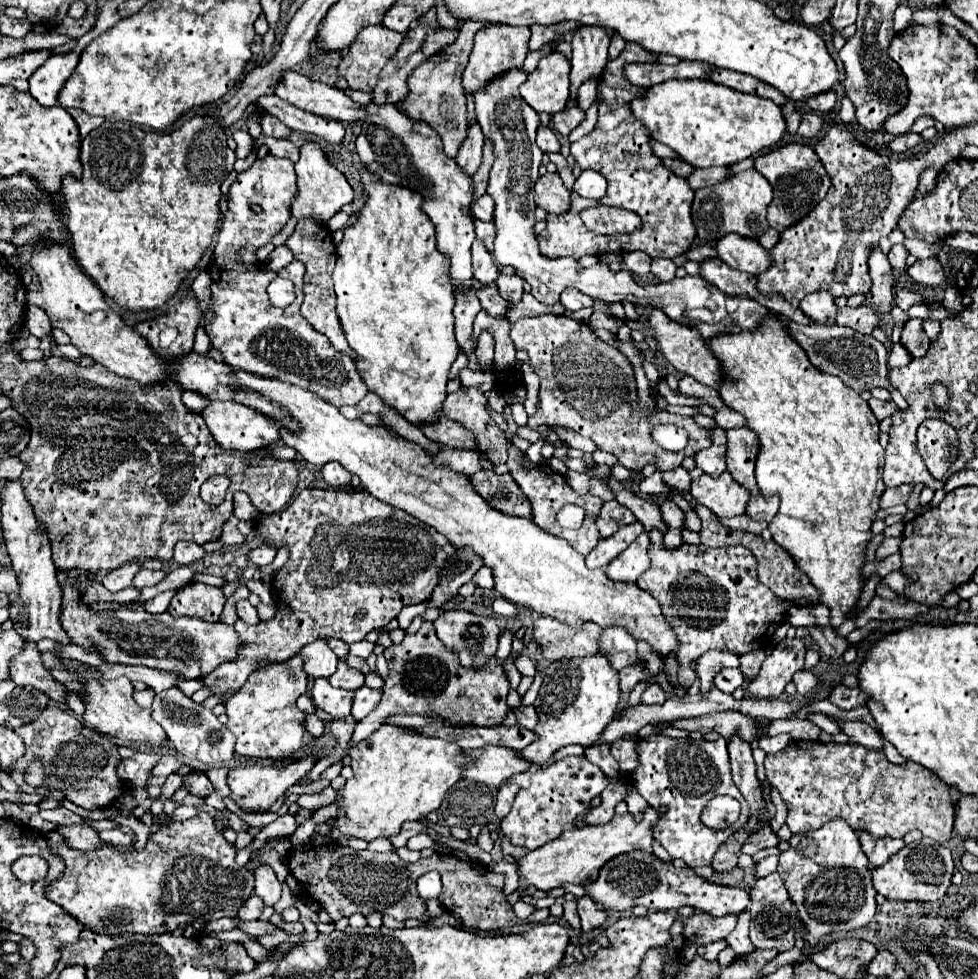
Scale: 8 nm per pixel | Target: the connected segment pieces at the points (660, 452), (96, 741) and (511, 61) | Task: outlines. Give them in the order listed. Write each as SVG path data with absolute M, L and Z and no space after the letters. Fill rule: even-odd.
M543 314L537 317L521 318L515 324L511 324L509 336L515 345L516 350L525 348L529 355L529 364L537 372L539 382L541 382L541 394L539 394L539 404L535 416L529 416L527 426L537 430L541 424L547 426L565 426L575 432L579 432L585 438L591 438L601 450L611 452L613 456L619 458L619 464L623 464L629 470L643 468L647 462L653 462L657 470L671 470L681 466L681 460L685 456L693 456L699 452L699 448L707 448L709 436L707 430L697 426L693 418L683 417L656 410L651 420L643 418L641 410L637 408L637 390L635 390L635 376L629 360L611 344L603 342L587 324L577 322L569 316L555 316L553 314ZM657 424L675 424L689 434L689 444L681 452L669 452L659 448L659 444L653 440L651 430Z
M61 706L45 708L35 722L17 728L17 734L25 742L25 754L13 764L11 778L23 792L41 794L41 790L29 788L29 784L25 784L23 780L27 764L33 758L39 758L47 768L47 776L51 776L43 792L61 790L63 796L79 808L85 808L85 810L105 808L125 794L125 784L117 776L117 766L123 760L117 752L117 744L113 744L107 736L95 732L93 728L87 728L81 720L77 720L65 708Z
M487 24L475 34L475 46L469 58L469 64L463 72L463 86L467 88L467 94L473 94L475 88L487 84L491 76L497 76L499 72L505 72L507 68L523 66L523 60L527 56L527 40L531 32L529 28L511 28L507 24Z

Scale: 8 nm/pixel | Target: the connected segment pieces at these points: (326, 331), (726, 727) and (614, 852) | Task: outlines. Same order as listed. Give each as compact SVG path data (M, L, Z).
M303 218L297 222L295 226L295 232L289 236L287 240L287 246L289 250L293 252L295 260L301 260L305 264L305 302L301 306L301 316L317 330L321 332L323 336L329 338L331 346L347 356L351 356L353 360L357 358L357 354L353 352L353 348L347 344L345 340L345 332L343 332L343 326L341 326L341 320L337 316L337 296L335 296L335 290L333 290L333 280L331 280L331 274L333 274L333 266L335 266L335 260L337 260L337 250L335 250L335 244L333 244L333 238L331 238L331 232L325 224L319 224L311 218Z
M719 712L719 714L707 714L707 716L699 716L699 718L687 718L687 720L679 720L673 722L675 728L685 728L689 732L719 732L723 738L729 738L731 734L741 734L743 740L753 740L761 736L761 728L755 728L755 724L743 716L741 712Z
M647 806L641 814L641 820L635 820L631 812L627 814L615 814L607 824L603 826L581 826L571 828L559 836L559 840L553 840L551 844L545 844L543 848L527 852L523 858L519 858L519 872L525 876L527 886L535 886L539 890L551 890L561 886L563 882L571 884L587 884L595 880L599 874L599 868L619 856L627 854L631 850L651 850L653 840L653 828L659 820L659 812L651 806Z

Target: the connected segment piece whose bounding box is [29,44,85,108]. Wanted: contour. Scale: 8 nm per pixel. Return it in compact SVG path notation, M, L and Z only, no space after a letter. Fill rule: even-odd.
M77 44L67 54L53 54L47 64L43 64L31 78L29 78L29 94L43 104L45 108L51 108L59 102L59 92L63 90L63 84L73 74L79 54L85 46Z

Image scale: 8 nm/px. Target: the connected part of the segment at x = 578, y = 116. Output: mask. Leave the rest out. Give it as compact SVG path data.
M567 106L563 112L557 112L557 114L553 116L553 128L555 128L559 134L569 136L569 132L575 130L575 128L581 124L583 118L585 118L585 112L583 112L581 108L577 108L577 106Z

